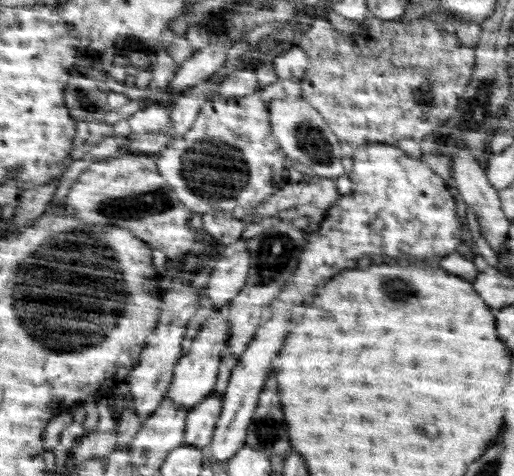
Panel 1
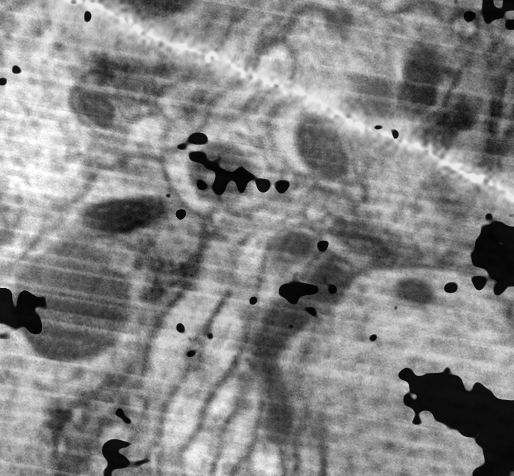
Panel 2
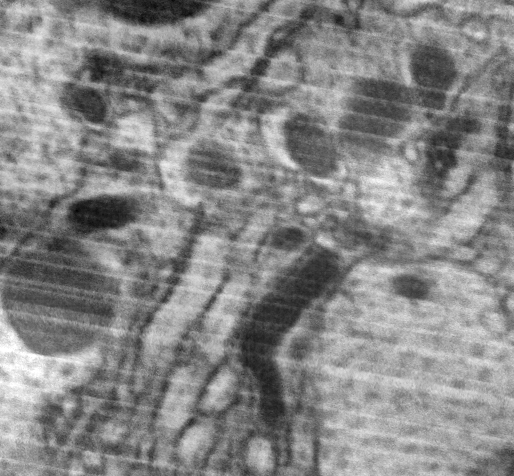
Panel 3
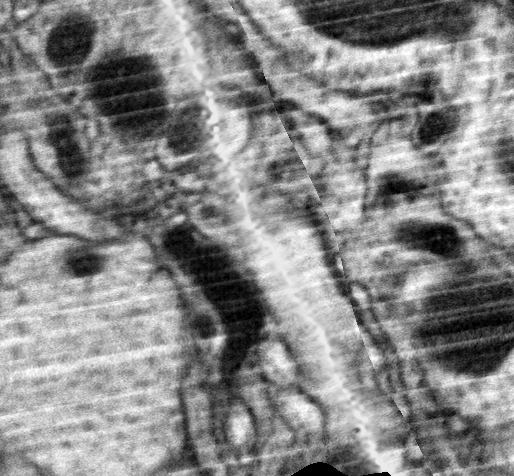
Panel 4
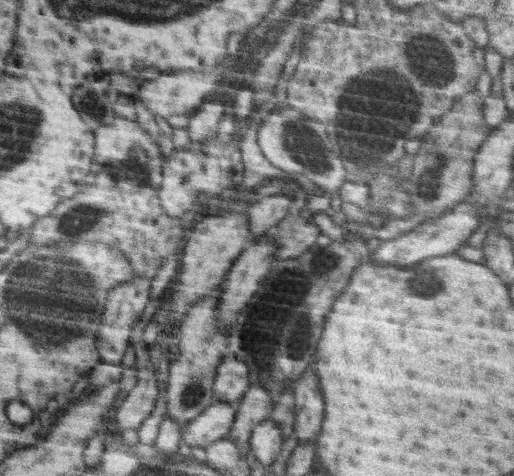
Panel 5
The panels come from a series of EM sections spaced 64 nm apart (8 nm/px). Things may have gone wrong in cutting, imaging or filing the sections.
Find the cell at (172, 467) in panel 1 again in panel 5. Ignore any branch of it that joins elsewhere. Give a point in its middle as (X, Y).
(216, 422)

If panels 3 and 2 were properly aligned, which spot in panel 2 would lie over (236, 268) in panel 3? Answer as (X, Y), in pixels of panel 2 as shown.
(245, 272)

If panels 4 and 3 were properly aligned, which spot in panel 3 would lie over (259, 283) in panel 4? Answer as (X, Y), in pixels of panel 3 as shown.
(244, 306)

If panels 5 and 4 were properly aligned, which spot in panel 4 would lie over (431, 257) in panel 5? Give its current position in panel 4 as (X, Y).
(71, 235)

